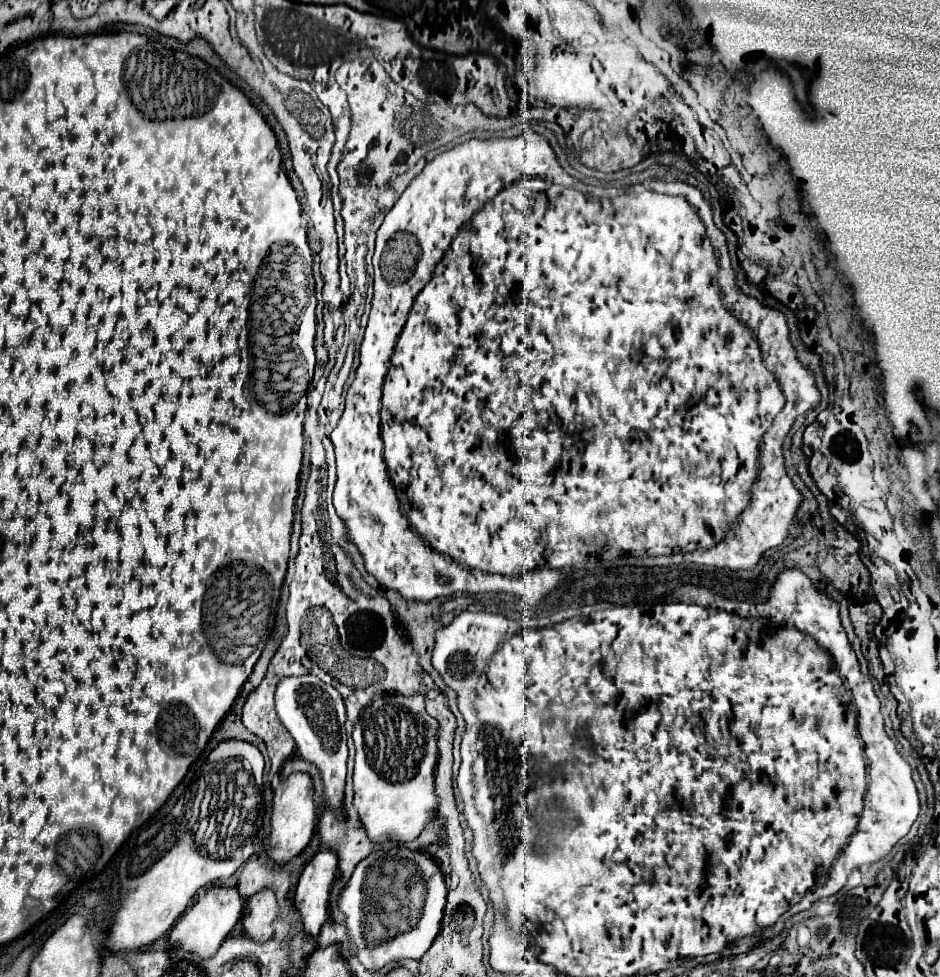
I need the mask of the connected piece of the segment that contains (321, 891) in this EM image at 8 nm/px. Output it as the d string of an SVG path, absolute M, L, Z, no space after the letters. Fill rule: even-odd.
M331 849L319 851L299 877L295 907L301 915L305 933L317 937L329 919L329 889L337 871L337 855Z

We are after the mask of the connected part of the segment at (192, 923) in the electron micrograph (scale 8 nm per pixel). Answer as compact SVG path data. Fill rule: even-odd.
M209 887L189 905L189 909L179 917L177 925L169 931L169 943L173 947L181 947L183 951L197 953L201 959L207 959L217 953L225 937L231 933L231 929L237 925L243 909L243 897L237 889L227 887Z

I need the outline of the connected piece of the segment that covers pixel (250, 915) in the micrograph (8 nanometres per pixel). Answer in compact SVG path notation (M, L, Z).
M263 889L247 899L243 909L243 929L245 933L257 941L263 943L273 937L273 919L277 915L277 899L271 889Z

